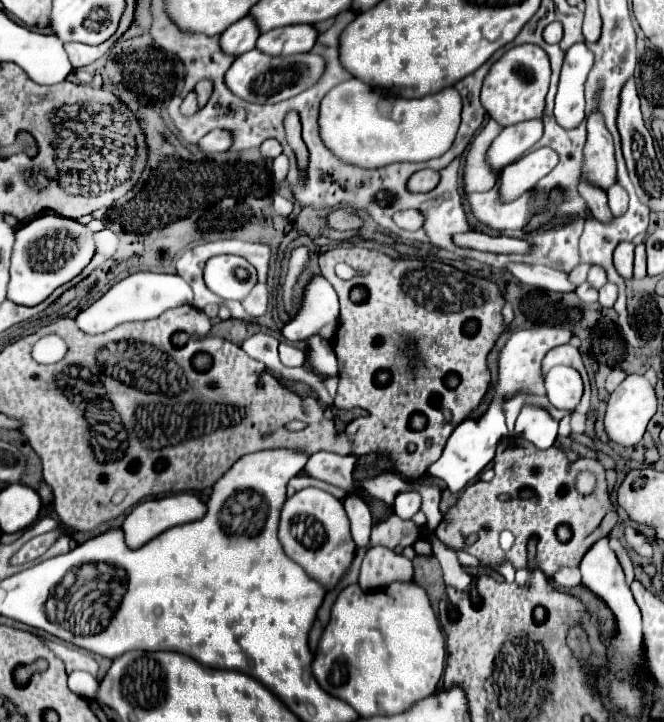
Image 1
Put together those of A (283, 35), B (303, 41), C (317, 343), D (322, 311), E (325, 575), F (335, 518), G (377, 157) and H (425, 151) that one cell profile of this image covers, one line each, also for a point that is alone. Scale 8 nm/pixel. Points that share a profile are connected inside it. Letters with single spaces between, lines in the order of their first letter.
A B
C
D
E F
G H

